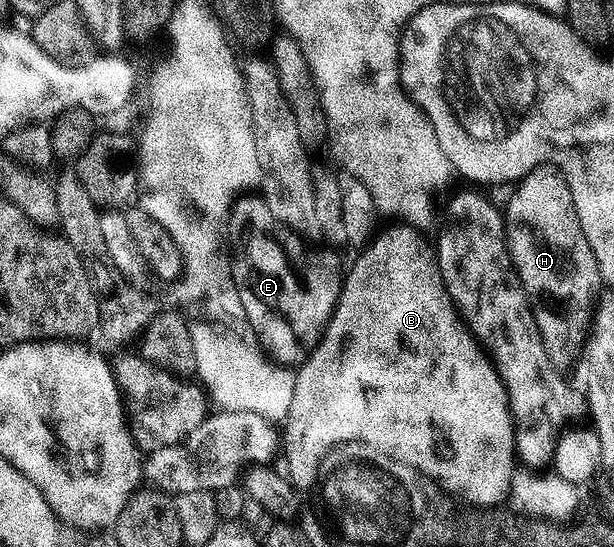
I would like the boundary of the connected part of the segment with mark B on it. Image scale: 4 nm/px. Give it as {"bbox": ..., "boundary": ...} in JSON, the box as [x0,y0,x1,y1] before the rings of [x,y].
{"bbox":[283,223,515,507],"boundary":[[[404,223],[390,224],[390,229],[382,228],[347,269],[341,282],[341,294],[335,311],[325,328],[321,342],[313,348],[309,358],[295,373],[295,395],[291,397],[291,411],[286,415],[283,428],[283,457],[285,453],[284,472],[294,487],[301,485],[316,486],[323,469],[325,456],[329,449],[341,445],[344,441],[362,441],[362,446],[375,447],[376,452],[386,457],[395,457],[398,461],[415,467],[422,477],[430,477],[446,493],[474,507],[497,507],[509,496],[509,484],[515,472],[515,446],[513,443],[513,418],[509,414],[509,398],[505,394],[497,369],[489,360],[488,353],[477,344],[469,329],[461,320],[461,315],[449,297],[447,287],[441,278],[437,266],[436,252],[424,241],[422,234],[411,225]]]}

